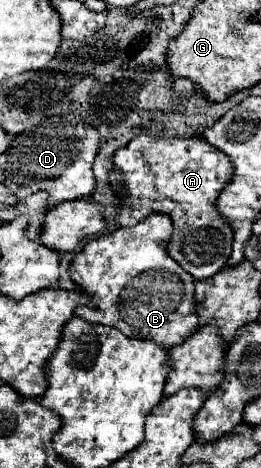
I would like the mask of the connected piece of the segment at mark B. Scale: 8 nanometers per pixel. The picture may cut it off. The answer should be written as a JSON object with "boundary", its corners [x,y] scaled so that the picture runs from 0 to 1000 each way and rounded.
{"boundary":[[[575,457],[506,487],[452,487],[406,504],[345,513],[307,543],[268,560],[268,594],[345,632],[330,654],[284,662],[284,675],[337,688],[429,697],[475,718],[590,726],[621,744],[659,744],[705,731],[720,714],[759,705],[759,675],[743,671],[743,594],[690,577],[690,568],[644,547],[636,513],[659,500],[659,474],[636,457]]]}

